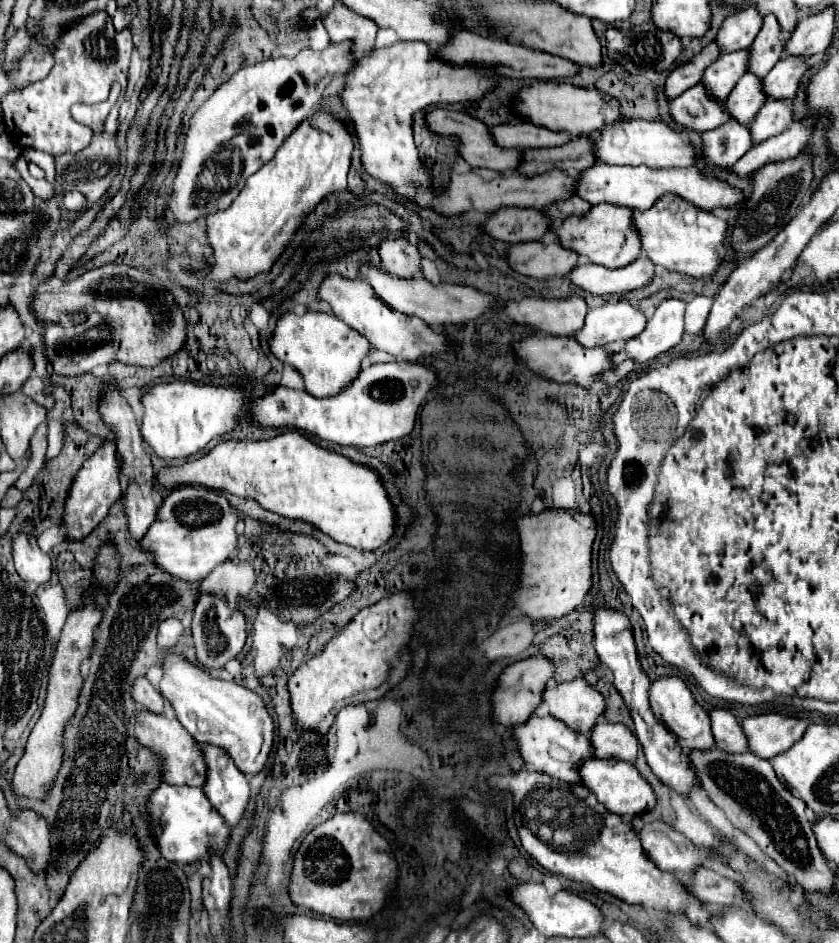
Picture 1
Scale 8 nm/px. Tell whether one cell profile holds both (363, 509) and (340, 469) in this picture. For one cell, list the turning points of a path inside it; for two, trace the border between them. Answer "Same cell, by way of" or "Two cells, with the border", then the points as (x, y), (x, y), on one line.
Same cell, by way of (351, 489)

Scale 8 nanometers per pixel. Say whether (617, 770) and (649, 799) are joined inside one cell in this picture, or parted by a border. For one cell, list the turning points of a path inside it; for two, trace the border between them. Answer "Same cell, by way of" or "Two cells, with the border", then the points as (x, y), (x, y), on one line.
Same cell, by way of (626, 795), (644, 791)

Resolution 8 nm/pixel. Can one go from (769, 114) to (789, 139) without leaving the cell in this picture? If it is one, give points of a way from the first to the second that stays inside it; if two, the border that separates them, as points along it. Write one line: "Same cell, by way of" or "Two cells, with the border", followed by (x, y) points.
Two cells, with the border (753, 146), (757, 146), (781, 134), (784, 130), (787, 130), (787, 127), (793, 121)

